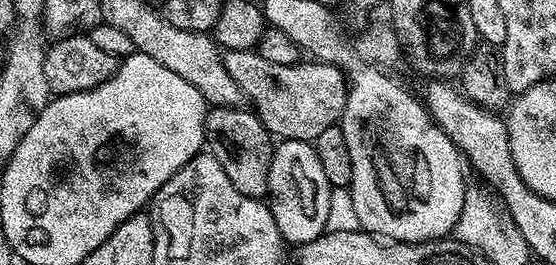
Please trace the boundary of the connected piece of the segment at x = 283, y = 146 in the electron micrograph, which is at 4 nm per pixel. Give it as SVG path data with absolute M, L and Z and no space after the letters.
M281 140L274 148L272 165L268 169L268 185L268 206L287 244L301 245L324 234L332 188L328 177L324 177L313 142Z

